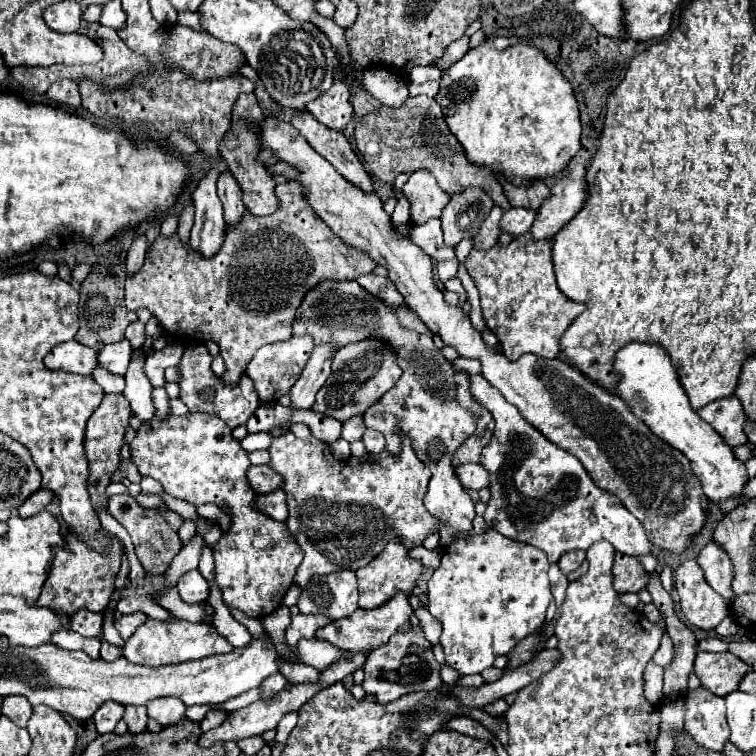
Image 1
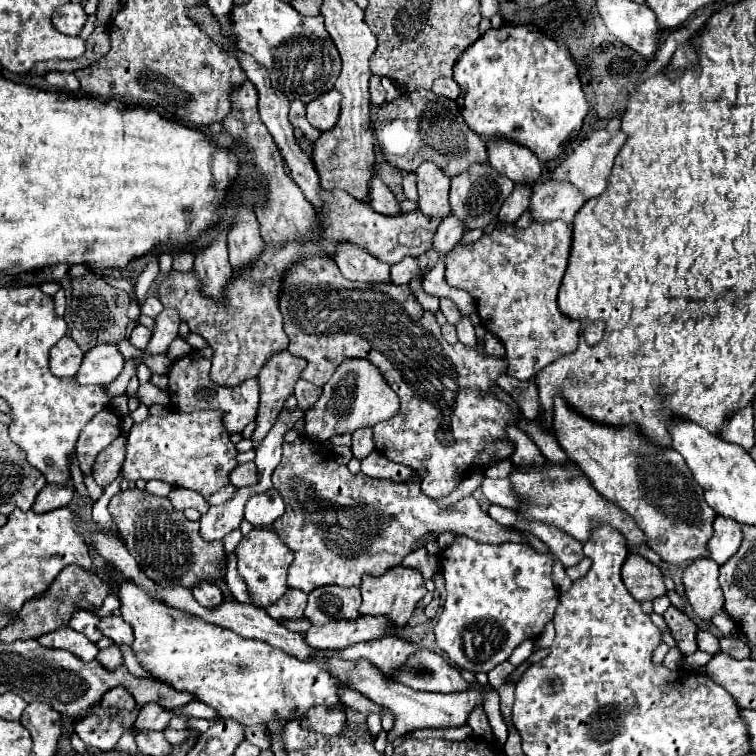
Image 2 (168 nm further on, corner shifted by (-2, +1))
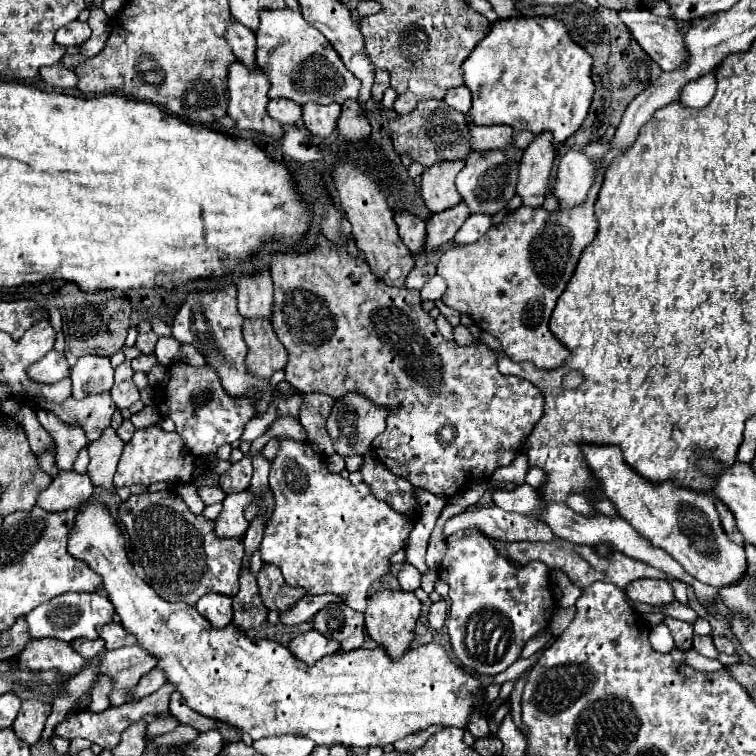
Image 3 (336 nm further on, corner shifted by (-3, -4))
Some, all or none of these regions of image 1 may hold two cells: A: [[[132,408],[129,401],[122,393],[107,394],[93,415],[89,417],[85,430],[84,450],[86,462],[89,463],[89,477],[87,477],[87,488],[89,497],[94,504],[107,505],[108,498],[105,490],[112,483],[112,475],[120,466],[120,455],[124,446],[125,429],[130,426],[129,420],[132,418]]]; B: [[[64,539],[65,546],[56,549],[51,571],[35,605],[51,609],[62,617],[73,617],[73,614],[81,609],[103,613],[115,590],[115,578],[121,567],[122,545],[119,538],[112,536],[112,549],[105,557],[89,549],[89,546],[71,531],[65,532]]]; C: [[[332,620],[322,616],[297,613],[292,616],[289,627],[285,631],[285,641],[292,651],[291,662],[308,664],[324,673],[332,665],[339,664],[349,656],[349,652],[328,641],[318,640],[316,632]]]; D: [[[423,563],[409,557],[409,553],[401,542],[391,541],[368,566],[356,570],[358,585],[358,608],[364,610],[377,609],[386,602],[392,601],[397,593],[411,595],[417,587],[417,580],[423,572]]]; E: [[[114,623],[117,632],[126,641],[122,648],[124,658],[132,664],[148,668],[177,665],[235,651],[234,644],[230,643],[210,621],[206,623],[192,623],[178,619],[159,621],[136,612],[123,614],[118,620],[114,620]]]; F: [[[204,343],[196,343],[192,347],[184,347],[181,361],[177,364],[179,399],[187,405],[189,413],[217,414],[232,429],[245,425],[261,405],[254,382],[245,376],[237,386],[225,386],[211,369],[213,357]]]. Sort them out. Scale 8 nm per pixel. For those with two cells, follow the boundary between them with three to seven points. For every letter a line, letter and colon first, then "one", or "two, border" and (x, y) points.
A: one
B: one
C: two, border (315, 638), (304, 637), (295, 646), (300, 661)
D: one
E: two, border (148, 617), (136, 629), (125, 640)
F: one

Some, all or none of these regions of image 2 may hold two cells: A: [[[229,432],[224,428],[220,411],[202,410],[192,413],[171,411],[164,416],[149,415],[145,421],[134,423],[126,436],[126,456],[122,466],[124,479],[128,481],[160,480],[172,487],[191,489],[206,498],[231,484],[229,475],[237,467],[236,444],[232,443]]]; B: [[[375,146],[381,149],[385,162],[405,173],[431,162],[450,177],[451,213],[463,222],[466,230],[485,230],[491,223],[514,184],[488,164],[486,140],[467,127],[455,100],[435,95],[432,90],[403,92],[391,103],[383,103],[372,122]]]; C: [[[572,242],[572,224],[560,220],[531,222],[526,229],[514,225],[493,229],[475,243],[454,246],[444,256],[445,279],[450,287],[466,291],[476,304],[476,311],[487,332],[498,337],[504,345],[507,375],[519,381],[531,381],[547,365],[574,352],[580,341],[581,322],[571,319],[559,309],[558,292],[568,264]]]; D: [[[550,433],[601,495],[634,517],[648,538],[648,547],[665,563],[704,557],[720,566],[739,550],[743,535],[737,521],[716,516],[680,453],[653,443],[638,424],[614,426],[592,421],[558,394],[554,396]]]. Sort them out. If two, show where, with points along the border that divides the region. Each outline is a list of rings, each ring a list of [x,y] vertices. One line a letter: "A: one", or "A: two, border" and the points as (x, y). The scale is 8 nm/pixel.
A: one
B: two, border (487, 164), (474, 163), (467, 170), (450, 178)
C: one
D: two, border (716, 516), (713, 521), (712, 534), (706, 542), (708, 557)

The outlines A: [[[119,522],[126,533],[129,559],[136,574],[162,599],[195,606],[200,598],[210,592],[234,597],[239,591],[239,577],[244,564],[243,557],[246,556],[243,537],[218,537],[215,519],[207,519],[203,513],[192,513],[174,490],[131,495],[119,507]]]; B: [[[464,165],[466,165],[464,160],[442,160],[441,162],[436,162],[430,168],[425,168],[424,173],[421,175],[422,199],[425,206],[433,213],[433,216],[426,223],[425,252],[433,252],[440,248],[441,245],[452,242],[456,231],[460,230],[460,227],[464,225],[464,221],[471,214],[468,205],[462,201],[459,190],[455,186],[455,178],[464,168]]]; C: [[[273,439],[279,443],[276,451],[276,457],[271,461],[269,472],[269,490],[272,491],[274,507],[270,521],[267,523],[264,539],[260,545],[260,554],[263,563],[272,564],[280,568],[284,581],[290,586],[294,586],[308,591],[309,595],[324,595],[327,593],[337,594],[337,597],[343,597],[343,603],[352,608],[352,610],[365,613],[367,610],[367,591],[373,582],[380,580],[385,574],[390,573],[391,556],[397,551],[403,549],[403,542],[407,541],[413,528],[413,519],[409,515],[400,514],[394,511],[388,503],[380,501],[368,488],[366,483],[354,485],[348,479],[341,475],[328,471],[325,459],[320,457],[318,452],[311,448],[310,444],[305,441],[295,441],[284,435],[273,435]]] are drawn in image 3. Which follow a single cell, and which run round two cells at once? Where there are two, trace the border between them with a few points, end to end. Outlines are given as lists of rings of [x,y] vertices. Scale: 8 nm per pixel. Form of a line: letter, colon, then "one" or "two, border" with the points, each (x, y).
A: one
B: two, border (461, 201), (447, 208), (433, 214)
C: one

